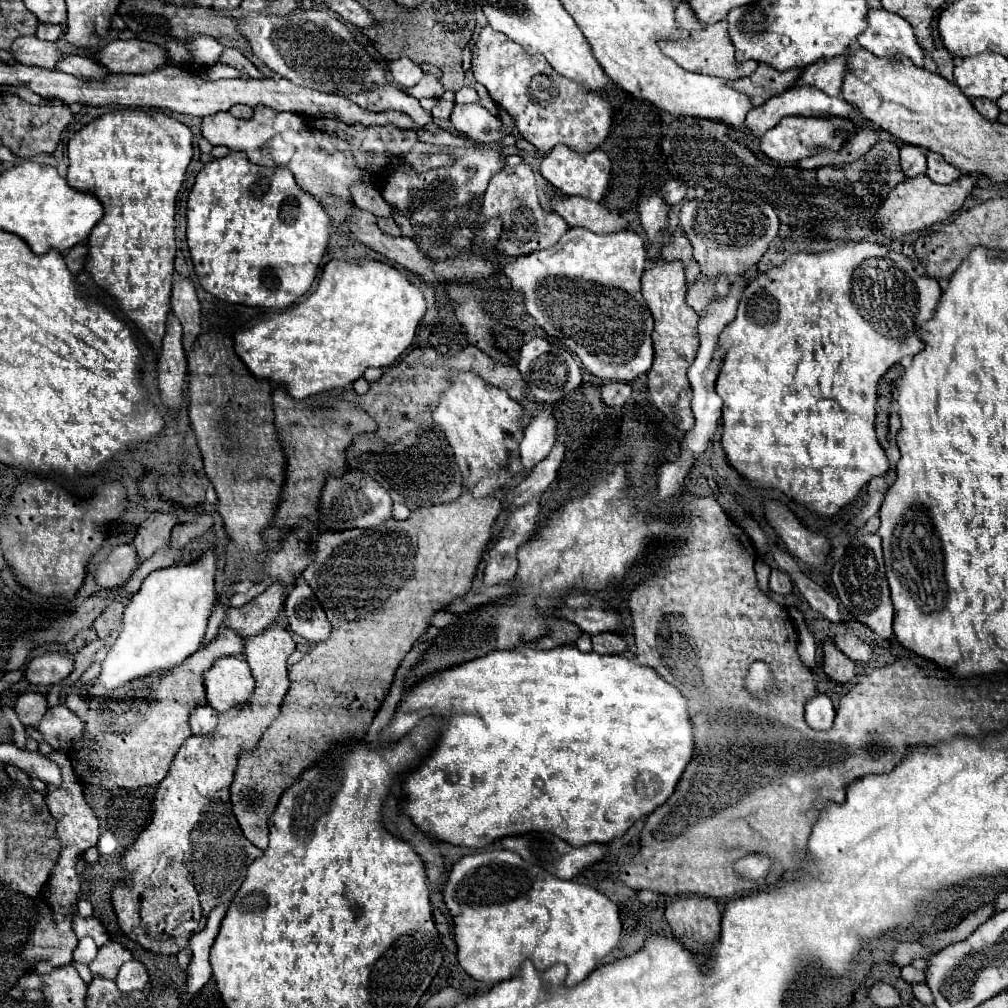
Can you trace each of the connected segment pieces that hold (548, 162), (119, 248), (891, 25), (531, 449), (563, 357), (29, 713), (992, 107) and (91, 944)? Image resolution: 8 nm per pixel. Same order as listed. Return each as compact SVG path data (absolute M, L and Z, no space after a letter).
M557 145L543 157L541 175L565 195L579 195L579 197L585 197L591 201L601 201L605 191L607 191L607 185L609 185L611 161L609 161L607 153L603 153L601 149L595 149L587 155L581 155L565 145Z
M115 109L93 119L69 139L69 185L95 193L105 209L103 219L93 227L89 235L87 271L93 275L99 287L117 299L121 311L137 323L137 327L151 341L153 349L159 349L159 343L165 335L167 313L171 311L169 297L175 259L175 197L191 157L191 129L161 111Z
M869 9L867 25L869 27L857 39L863 49L877 57L907 57L915 67L925 67L925 51L917 43L911 23L907 23L903 17L885 9Z
M537 405L533 411L533 419L527 425L523 441L519 445L523 475L529 475L533 467L547 457L547 453L555 443L555 435L557 435L557 427L555 427L555 417L551 413L551 407Z
M533 337L531 341L523 343L521 347L521 359L519 359L519 371L529 383L529 389L537 401L559 401L569 391L577 389L581 385L581 367L579 359L575 355L555 343L545 341L545 337Z
M21 693L15 701L15 713L25 727L35 727L47 711L47 699L41 693Z
M975 99L973 101L973 105L975 105L975 109L985 117L985 119L989 119L989 121L995 121L997 117L999 117L999 107L995 105L995 101L989 101L989 99Z
M83 937L83 939L79 941L75 953L73 953L73 959L79 961L79 963L91 963L91 961L95 959L95 955L97 955L97 945L95 945L95 941L93 941L91 937Z

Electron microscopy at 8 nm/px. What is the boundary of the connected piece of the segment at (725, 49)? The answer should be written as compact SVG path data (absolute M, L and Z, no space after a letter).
M681 1L679 7L675 9L675 17L677 17L677 25L681 31L681 37L677 41L661 41L661 51L665 55L669 55L671 59L677 61L679 67L693 71L693 73L703 73L703 75L715 75L715 77L723 77L723 79L741 79L747 77L749 73L753 73L757 69L759 63L755 61L745 61L745 63L737 63L735 59L735 47L731 45L729 39L729 25L727 21L719 21L713 25L703 25L695 11L691 9L691 5L687 1Z

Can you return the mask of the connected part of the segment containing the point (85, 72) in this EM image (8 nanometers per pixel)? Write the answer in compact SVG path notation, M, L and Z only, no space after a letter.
M65 55L57 63L59 71L71 73L71 75L83 75L85 79L99 79L99 75L107 75L109 71L105 67L99 67L93 59L81 57L81 55Z

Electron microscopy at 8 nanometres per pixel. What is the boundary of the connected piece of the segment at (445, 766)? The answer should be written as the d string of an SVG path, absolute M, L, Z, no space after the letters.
M563 645L555 649L535 649L535 647L515 647L511 651L493 651L483 659L473 659L471 663L463 663L453 667L451 671L443 671L443 675L435 675L435 679L427 679L427 683L419 683L413 687L405 699L397 707L395 721L381 733L391 741L407 735L415 723L425 715L443 715L447 723L441 729L437 747L431 751L419 767L405 775L403 789L407 793L407 803L403 813L407 813L413 823L441 841L449 841L453 845L463 847L485 847L501 837L523 835L531 831L549 831L557 837L563 837L571 845L587 845L587 843L609 843L613 837L621 837L629 827L633 827L641 817L651 815L657 807L661 807L675 791L685 767L693 759L695 739L693 739L693 721L689 715L689 701L681 695L681 691L665 681L653 667L639 665L623 655L597 655L597 653L581 653L575 645Z

